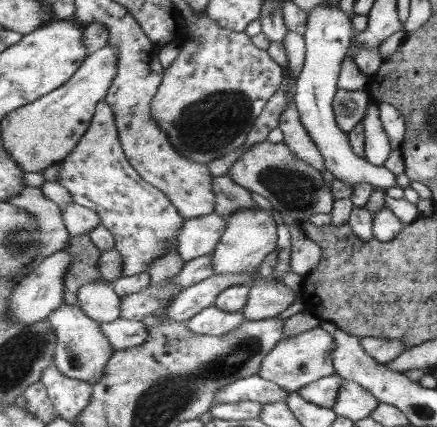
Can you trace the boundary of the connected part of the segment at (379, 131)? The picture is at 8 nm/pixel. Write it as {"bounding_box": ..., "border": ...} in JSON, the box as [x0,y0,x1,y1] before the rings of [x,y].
{"bounding_box":[359,103,392,166],"border":[[[376,103],[366,107],[366,112],[359,123],[362,124],[364,137],[364,160],[381,166],[392,149],[389,147],[387,136],[379,121]]]}

